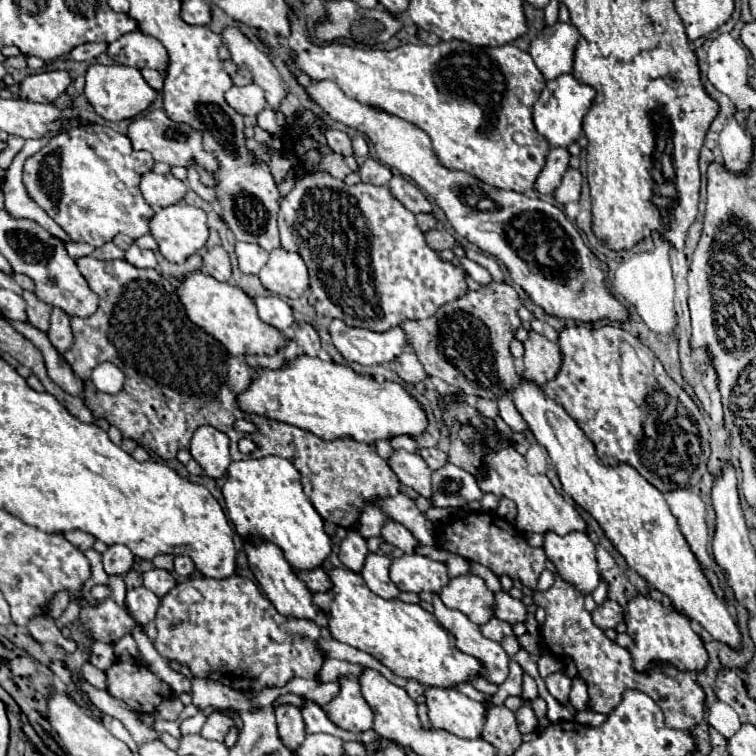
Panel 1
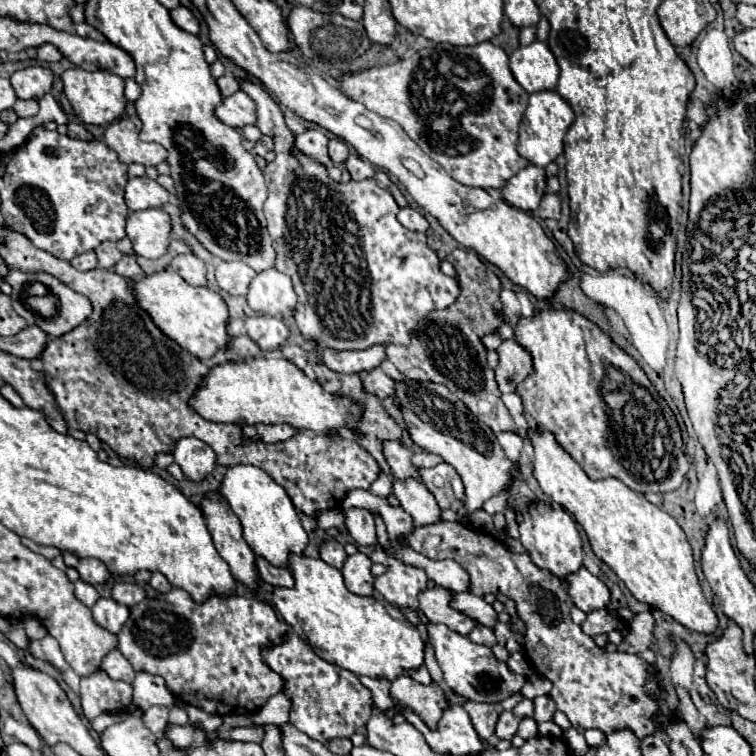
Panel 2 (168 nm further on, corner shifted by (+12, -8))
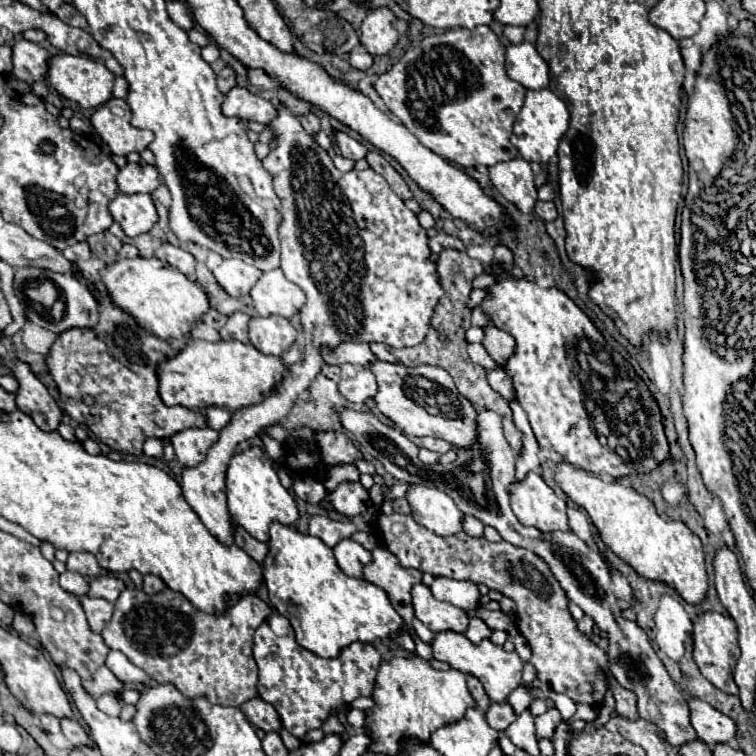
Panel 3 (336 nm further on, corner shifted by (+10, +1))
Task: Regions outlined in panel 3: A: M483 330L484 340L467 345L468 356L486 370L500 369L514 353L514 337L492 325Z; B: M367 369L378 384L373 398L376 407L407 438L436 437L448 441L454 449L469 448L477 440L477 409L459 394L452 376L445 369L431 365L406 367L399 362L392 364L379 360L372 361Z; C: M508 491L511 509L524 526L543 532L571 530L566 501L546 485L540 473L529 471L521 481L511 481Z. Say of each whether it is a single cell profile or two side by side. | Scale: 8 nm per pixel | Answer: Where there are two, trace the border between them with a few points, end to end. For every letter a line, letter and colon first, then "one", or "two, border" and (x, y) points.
A: two, border (481, 342), (489, 356), (500, 367)
B: one
C: one

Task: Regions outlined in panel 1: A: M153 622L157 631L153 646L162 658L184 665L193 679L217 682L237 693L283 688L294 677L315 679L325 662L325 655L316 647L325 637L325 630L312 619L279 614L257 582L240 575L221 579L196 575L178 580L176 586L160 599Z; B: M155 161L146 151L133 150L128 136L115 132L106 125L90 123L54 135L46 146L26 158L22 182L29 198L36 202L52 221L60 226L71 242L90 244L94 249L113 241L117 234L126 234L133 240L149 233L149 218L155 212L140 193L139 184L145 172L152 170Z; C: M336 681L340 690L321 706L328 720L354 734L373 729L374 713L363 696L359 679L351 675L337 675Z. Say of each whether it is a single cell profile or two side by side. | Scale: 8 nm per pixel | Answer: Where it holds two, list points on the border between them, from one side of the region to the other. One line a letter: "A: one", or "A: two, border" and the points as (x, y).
A: one
B: one
C: one

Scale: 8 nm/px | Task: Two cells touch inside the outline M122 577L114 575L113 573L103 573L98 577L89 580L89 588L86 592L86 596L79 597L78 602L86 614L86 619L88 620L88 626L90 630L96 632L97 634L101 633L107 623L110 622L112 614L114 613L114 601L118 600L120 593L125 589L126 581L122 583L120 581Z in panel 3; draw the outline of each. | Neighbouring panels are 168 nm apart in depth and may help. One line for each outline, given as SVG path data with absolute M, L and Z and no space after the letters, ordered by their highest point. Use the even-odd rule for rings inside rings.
M103 573L89 580L89 588L86 597L102 598L110 603L118 600L120 593L125 589L126 581L120 581L122 577L113 573Z
M86 596L79 597L78 602L80 602L82 610L86 614L90 630L97 634L101 633L112 618L114 605L106 599Z

